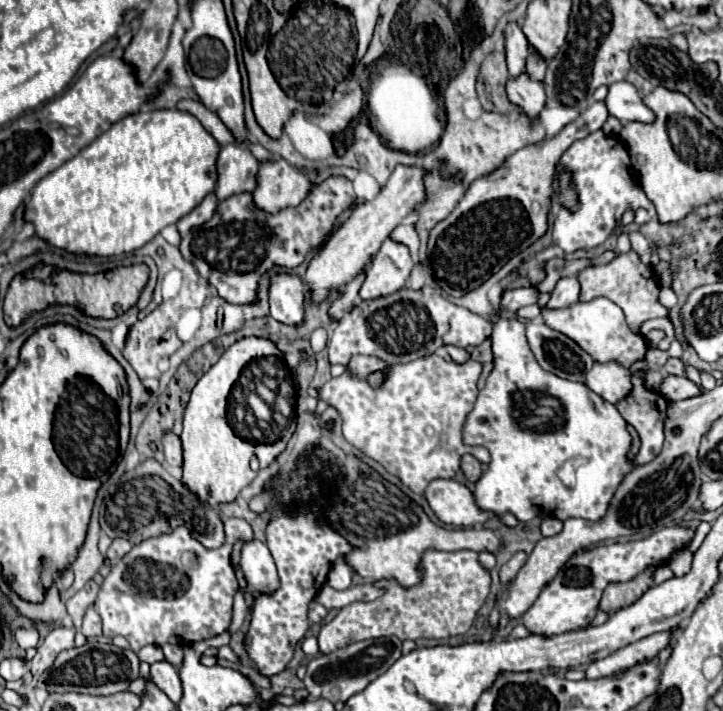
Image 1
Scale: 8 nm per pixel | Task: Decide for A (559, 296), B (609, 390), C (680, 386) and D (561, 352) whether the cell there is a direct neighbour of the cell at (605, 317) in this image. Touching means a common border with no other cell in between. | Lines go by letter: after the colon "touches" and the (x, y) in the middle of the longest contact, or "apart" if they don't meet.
A: touches (561, 307)
B: touches (611, 360)
C: apart
D: touches (567, 336)

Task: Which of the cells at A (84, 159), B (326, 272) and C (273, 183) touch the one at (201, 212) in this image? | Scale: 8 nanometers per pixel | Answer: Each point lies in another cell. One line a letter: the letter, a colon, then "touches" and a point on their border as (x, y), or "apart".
A: touches (195, 207)
B: apart
C: apart

